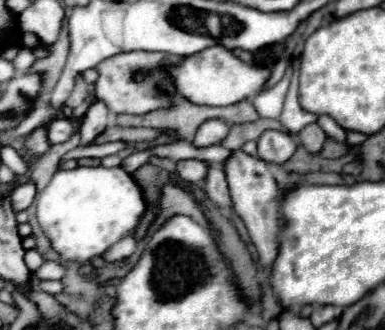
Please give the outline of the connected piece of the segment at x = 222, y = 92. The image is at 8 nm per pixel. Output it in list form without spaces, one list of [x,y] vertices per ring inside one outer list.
[[[213,45],[203,49],[201,53],[193,53],[193,57],[181,59],[181,65],[173,65],[167,69],[169,77],[173,77],[173,85],[177,85],[177,95],[193,101],[195,105],[211,105],[211,107],[227,107],[245,99],[251,99],[259,91],[263,91],[265,83],[271,77],[269,67],[261,67],[255,63],[241,61],[233,49],[225,49],[223,45]]]

